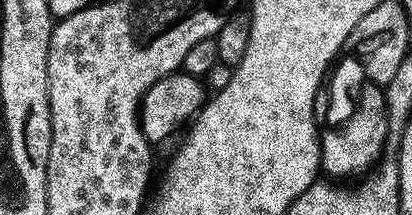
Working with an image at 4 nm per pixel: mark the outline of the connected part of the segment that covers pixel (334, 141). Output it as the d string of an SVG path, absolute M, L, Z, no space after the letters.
M368 86L361 95L360 104L353 118L339 127L328 127L321 136L321 168L336 181L343 182L346 176L370 173L384 159L383 147L387 136L392 135L391 119L387 113L387 94L382 87Z

